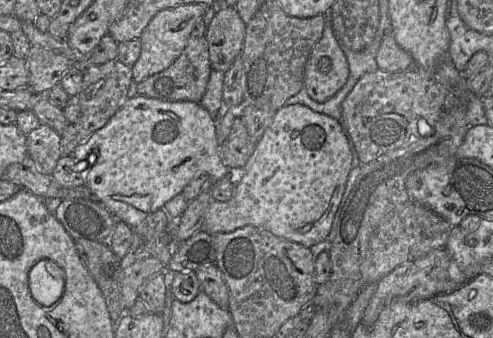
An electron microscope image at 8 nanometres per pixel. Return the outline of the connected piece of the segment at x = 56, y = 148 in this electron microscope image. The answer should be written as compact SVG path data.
M40 124L26 134L28 155L35 162L39 171L51 175L62 157L61 135L48 125Z

